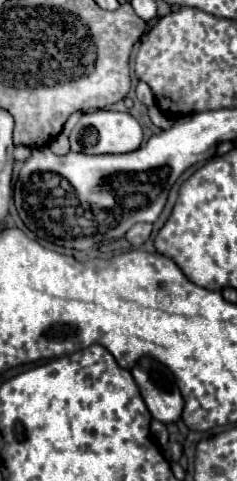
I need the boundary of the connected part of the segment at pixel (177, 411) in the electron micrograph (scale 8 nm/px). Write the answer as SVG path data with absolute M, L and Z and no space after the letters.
M141 357L131 367L131 373L151 415L161 423L177 421L183 409L183 397L169 369L153 357Z

